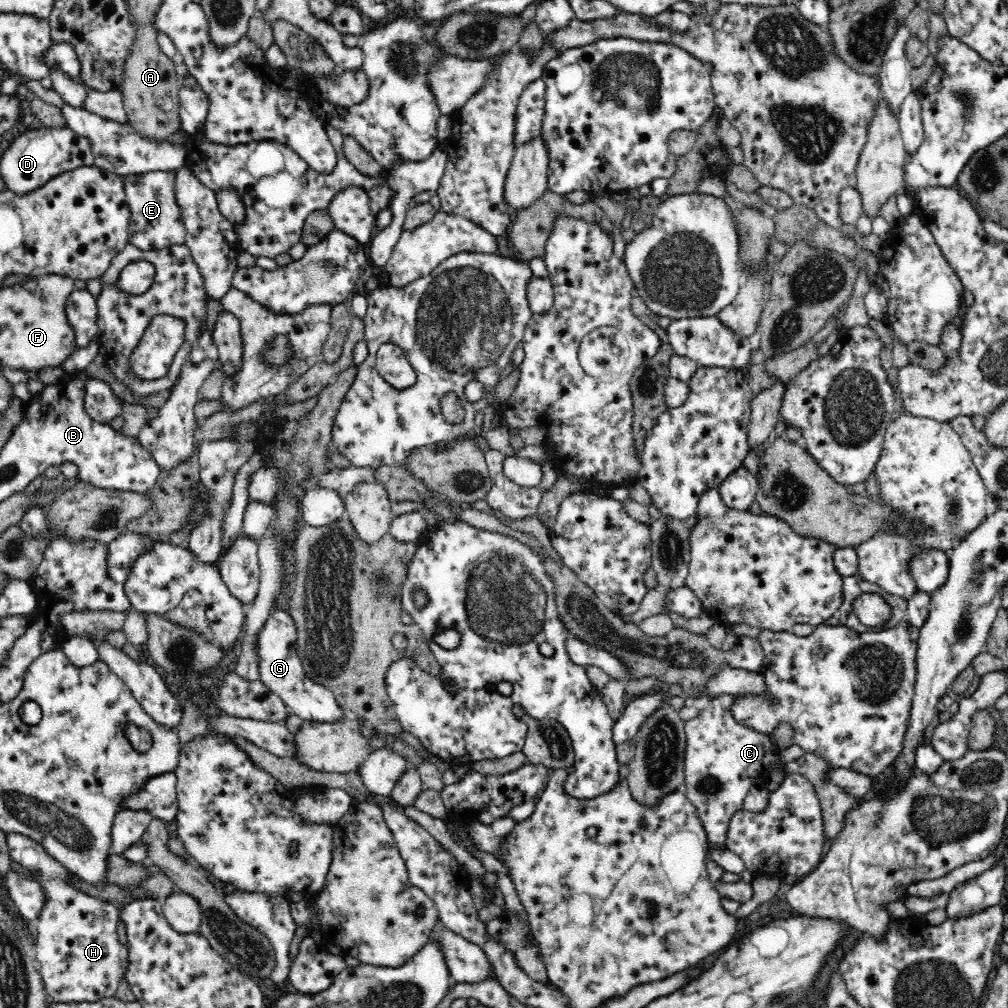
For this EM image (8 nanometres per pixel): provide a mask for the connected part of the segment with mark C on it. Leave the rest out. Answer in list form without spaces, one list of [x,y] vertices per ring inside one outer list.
[[[722,694],[701,705],[698,716],[685,722],[687,746],[683,791],[697,808],[699,819],[707,832],[709,849],[727,847],[726,832],[730,818],[734,812],[742,810],[748,790],[754,784],[761,783],[769,771],[785,771],[785,766],[780,765],[780,750],[771,738],[732,717],[735,704],[745,696]]]

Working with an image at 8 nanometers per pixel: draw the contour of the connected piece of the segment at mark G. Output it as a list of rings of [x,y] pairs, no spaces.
[[[272,610],[257,636],[255,648],[259,662],[259,680],[275,692],[290,713],[303,721],[334,722],[342,716],[334,693],[312,680],[304,670],[297,651],[297,628],[288,611]]]

